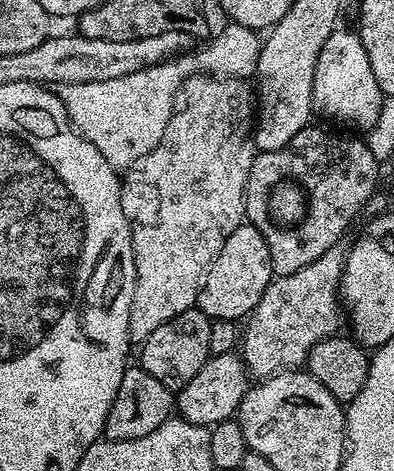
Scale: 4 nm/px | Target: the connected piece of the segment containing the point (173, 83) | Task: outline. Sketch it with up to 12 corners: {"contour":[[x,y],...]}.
{"contour":[[260,36],[108,82],[56,84],[70,123],[116,170],[164,138],[187,76],[250,78]]}

